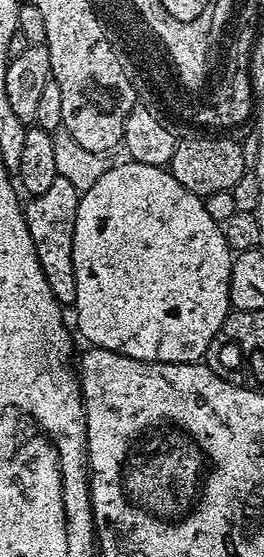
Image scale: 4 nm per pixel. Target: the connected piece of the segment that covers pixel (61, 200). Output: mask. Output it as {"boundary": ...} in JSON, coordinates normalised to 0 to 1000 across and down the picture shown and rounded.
{"boundary":[[[212,314],[205,327],[178,341],[159,348],[117,354],[91,373],[98,413],[114,417],[114,429],[129,438],[129,456],[144,460],[159,492],[170,494],[170,503],[186,508],[205,535],[235,549],[284,548],[288,530],[295,528],[295,513],[280,506],[280,463],[273,458],[280,456],[280,399],[295,384],[295,363],[307,350],[303,343],[269,327],[250,327],[250,320]]]}

